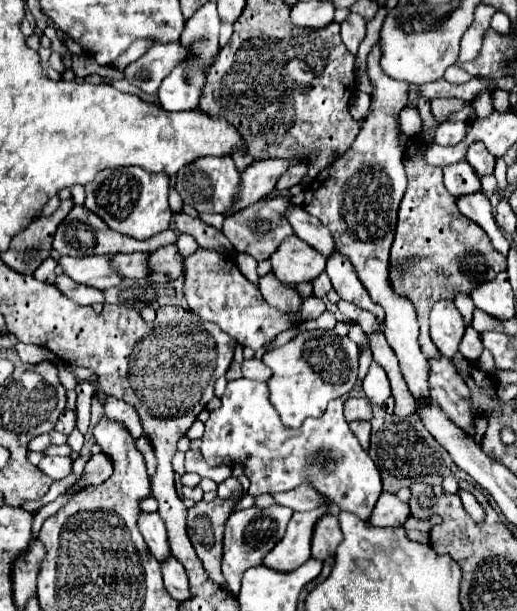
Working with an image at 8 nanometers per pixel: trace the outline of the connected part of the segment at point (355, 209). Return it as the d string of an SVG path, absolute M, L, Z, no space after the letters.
M378 45L372 47L368 55L368 75L374 83L372 93L372 107L370 115L364 119L358 137L350 145L350 149L336 157L332 165L322 169L318 177L306 187L304 195L304 209L320 219L322 225L330 229L334 235L336 249L346 255L362 285L370 293L372 301L384 309L384 335L388 345L394 349L400 361L400 369L408 391L418 403L430 403L430 363L422 355L418 345L418 321L416 309L412 301L404 295L398 295L390 283L388 265L390 265L390 247L394 241L396 229L396 213L400 199L406 189L406 173L404 173L404 151L400 149L400 123L398 113L406 105L408 97L408 83L390 79L378 63Z

